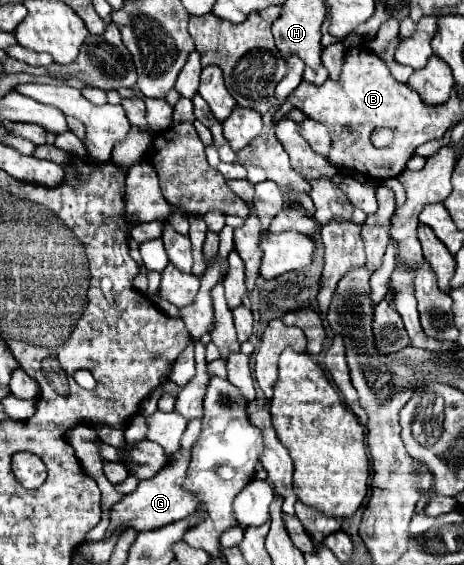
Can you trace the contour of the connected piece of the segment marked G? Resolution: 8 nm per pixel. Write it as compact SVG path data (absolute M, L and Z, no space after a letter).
M178 450L178 452L174 452L170 456L170 464L166 464L154 478L140 480L138 488L132 494L124 496L124 500L120 500L112 508L110 526L108 526L106 538L116 528L128 528L128 526L132 526L134 530L142 532L142 530L154 530L154 528L160 528L160 526L166 526L166 524L172 524L176 520L182 520L182 518L190 516L196 510L196 506L198 506L198 496L190 494L188 490L184 490L180 486L180 482L186 476L188 462L190 462L190 452Z

